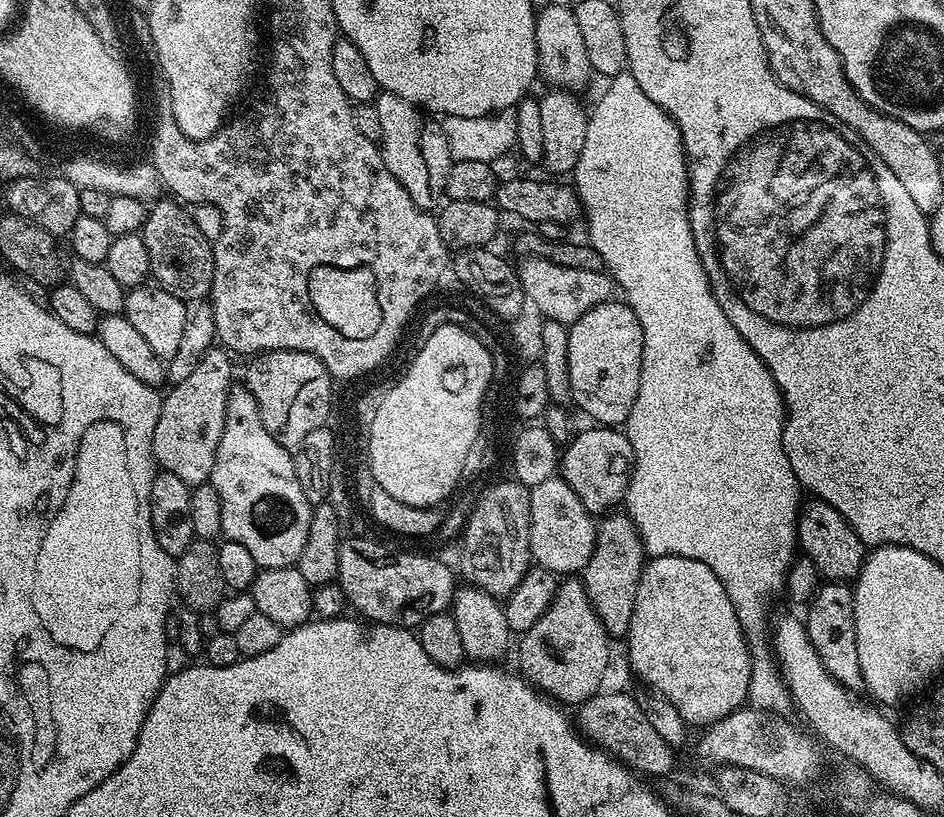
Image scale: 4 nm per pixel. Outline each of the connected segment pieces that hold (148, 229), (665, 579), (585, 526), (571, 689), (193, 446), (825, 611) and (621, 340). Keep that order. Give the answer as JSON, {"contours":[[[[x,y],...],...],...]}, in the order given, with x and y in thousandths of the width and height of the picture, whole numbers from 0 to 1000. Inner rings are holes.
{"contours":[[[[166,244],[157,255],[150,280],[155,311],[159,311],[160,341],[166,343],[169,346],[166,349],[184,365],[196,370],[215,368],[224,359],[227,345],[229,327],[225,299],[212,285],[210,277],[206,277],[203,261],[194,248],[174,244]]],[[[693,681],[683,689],[663,787],[675,830],[708,856],[729,889],[761,884],[792,857],[794,788],[765,712],[748,688]]],[[[592,581],[578,585],[578,590],[563,594],[560,605],[560,673],[563,684],[579,700],[614,703],[625,688],[631,672],[632,638],[628,628],[617,619],[617,610],[604,600]]],[[[602,707],[589,721],[589,734],[578,747],[578,752],[566,761],[566,766],[550,780],[551,783],[551,818],[556,832],[565,842],[576,848],[577,852],[594,863],[613,864],[631,848],[637,846],[636,836],[644,823],[644,787],[646,780],[641,774],[633,752],[627,744],[623,728],[619,721],[619,711],[614,707]]],[[[226,424],[212,437],[212,441],[204,448],[204,453],[193,468],[182,470],[182,481],[178,486],[173,486],[169,496],[167,514],[161,520],[161,557],[164,567],[173,576],[180,580],[189,580],[193,590],[200,595],[221,591],[225,581],[225,572],[231,556],[231,541],[235,536],[237,525],[237,513],[239,507],[239,492],[242,481],[247,474],[246,466],[246,441],[236,425]]],[[[873,712],[868,716],[862,731],[855,741],[856,759],[854,767],[856,780],[871,805],[871,815],[892,841],[899,845],[914,843],[913,814],[909,805],[909,786],[906,778],[906,749],[903,745],[904,721],[894,712]]],[[[645,370],[635,372],[617,389],[604,398],[604,424],[602,425],[602,461],[606,474],[606,487],[609,498],[618,499],[623,509],[628,509],[630,518],[636,521],[657,521],[664,515],[669,506],[669,498],[678,471],[678,450],[682,447],[682,405],[664,371]]]]}

